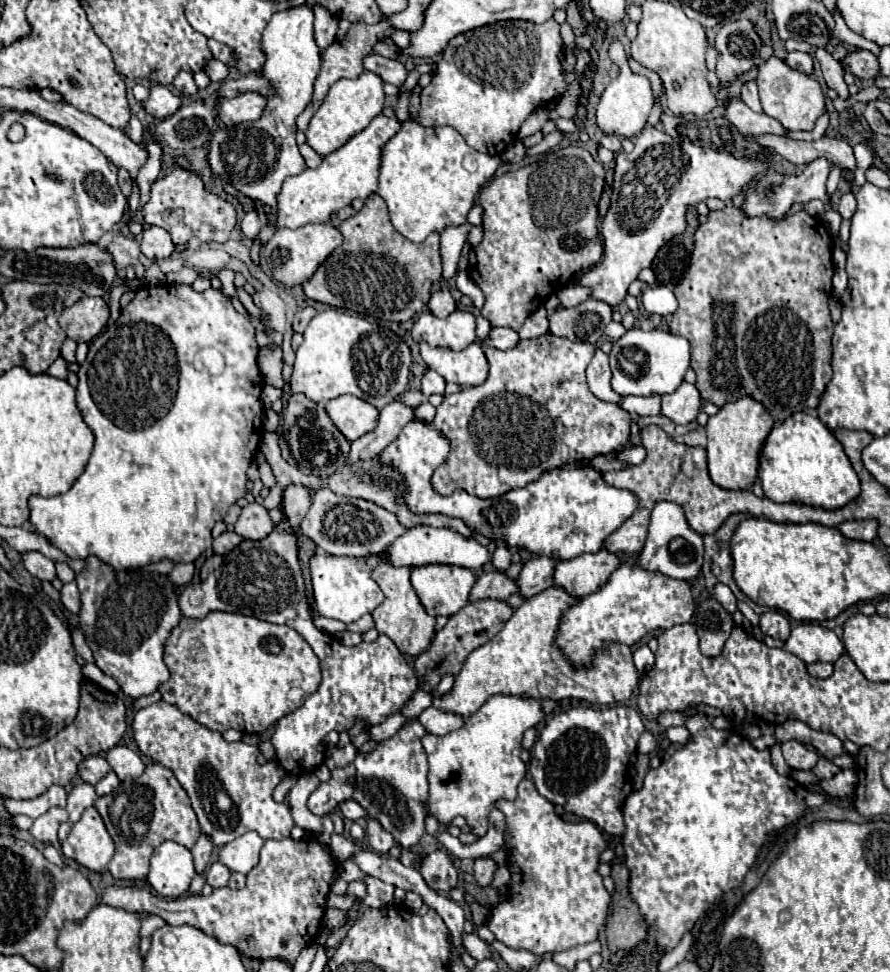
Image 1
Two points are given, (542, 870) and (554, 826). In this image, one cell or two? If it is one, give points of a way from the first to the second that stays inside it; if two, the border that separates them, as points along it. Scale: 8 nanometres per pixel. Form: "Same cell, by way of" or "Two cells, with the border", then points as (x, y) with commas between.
Same cell, by way of (539, 856)

